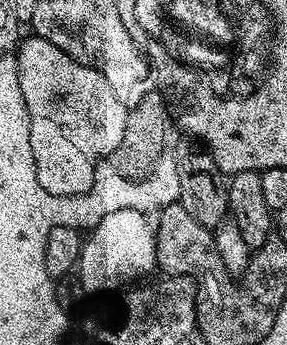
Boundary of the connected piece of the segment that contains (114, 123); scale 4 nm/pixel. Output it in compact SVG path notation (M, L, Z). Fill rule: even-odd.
M30 37L24 42L22 39L17 46L21 96L25 96L25 104L31 102L30 110L35 110L35 114L55 118L55 122L71 134L71 142L75 142L79 150L100 154L106 159L117 144L121 144L121 136L125 136L128 107L117 100L101 72L73 60L64 50L57 48L57 44L49 44L49 40Z

